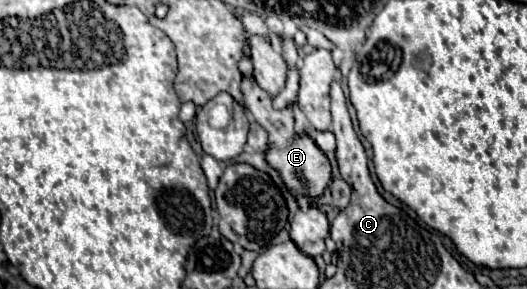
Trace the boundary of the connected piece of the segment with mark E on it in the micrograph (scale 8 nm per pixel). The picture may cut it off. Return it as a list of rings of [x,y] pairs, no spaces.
[[[244,77],[244,81],[242,81],[242,93],[244,93],[246,107],[250,109],[250,113],[254,115],[254,119],[268,133],[268,149],[264,151],[266,163],[280,173],[286,189],[290,191],[290,195],[294,199],[298,199],[300,195],[304,195],[310,201],[318,201],[324,195],[324,191],[330,187],[332,167],[330,167],[328,157],[316,147],[316,143],[306,133],[300,133],[296,129],[294,105],[286,105],[280,111],[272,109],[272,97],[266,91],[262,91],[260,85],[252,77]]]

